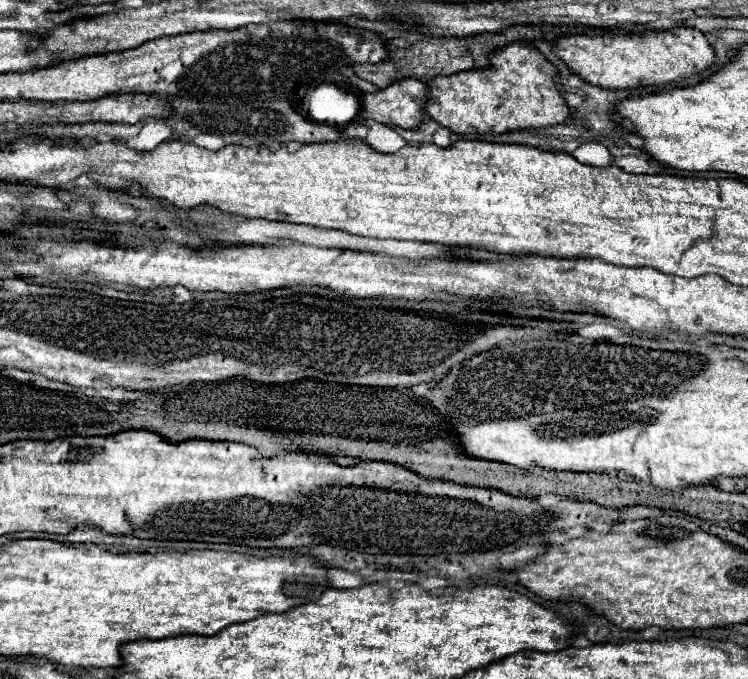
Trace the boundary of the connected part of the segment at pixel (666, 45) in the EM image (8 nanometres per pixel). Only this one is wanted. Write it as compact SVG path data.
M679 27L671 31L647 31L645 35L615 35L615 37L587 37L587 35L569 35L561 37L553 47L555 53L587 83L603 89L637 89L637 87L663 87L677 85L691 79L693 75L703 73L715 63L715 49L707 37L691 27Z

